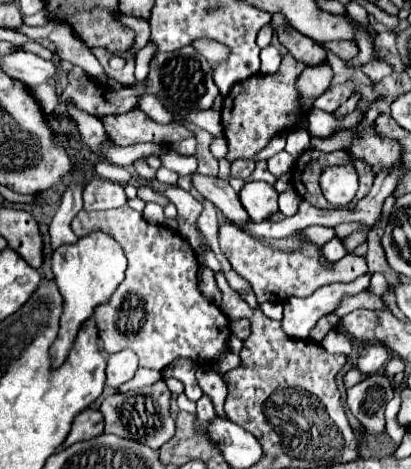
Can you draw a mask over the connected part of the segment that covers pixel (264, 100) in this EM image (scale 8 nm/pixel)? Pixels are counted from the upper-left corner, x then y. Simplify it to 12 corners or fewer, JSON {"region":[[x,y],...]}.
{"region":[[285,54],[275,74],[231,88],[221,108],[225,160],[255,158],[299,128],[303,70]]}

